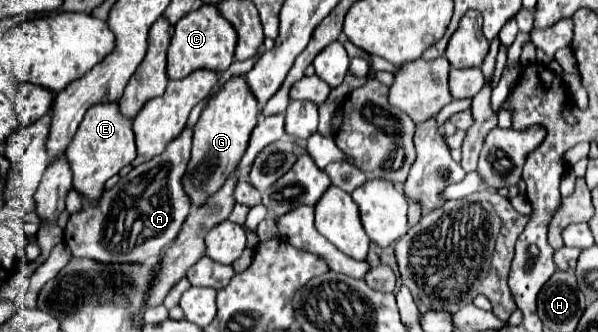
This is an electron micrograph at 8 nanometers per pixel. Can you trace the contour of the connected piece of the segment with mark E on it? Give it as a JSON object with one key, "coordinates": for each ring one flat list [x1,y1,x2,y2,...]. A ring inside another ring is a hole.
{"coordinates":[[99,102,91,106,71,144,67,146,67,158,73,170,73,188,87,198,99,198,103,184,135,158,133,120,119,110,117,102]]}

